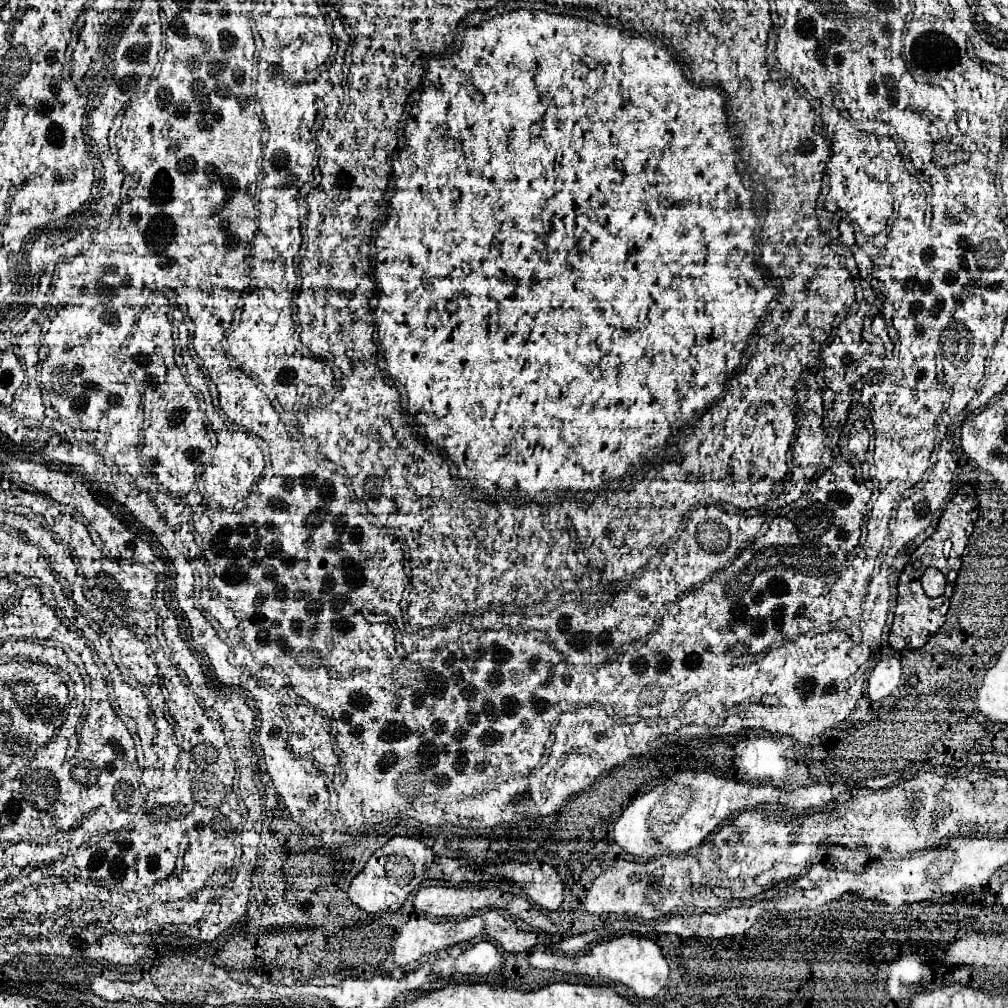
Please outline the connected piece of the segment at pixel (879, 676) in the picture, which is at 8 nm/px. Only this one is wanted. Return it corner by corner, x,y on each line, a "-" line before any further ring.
886,657
882,659
870,679
868,679
868,697
872,701
882,701
884,697
888,697
900,683
902,677
902,665
896,657

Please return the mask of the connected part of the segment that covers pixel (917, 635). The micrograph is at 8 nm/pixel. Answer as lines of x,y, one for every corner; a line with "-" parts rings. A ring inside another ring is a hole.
912,561
906,565
906,569
900,575
900,583
898,583
898,605
896,605
896,613
894,613
894,623
890,629
890,647
896,651
902,649
920,649
922,645
928,643
928,639
944,625
946,621
946,611
948,611
948,603
950,603
950,595
942,595
936,599
926,597
926,593
922,591
920,585
920,577
924,571
920,569
912,569

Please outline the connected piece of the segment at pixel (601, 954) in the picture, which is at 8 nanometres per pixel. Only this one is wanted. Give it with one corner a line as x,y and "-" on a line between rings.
630,933
602,941
598,945
594,945
594,949
590,953
586,953
578,959
568,959
568,957
544,953
544,951
534,951
530,957
530,963
536,969
562,971
562,973
570,973
570,975
590,975
590,977
602,977
602,979
610,979
616,983
624,983
626,987
632,987
638,997
644,997
644,999
656,997
660,993
660,989
666,985
668,975
670,975
668,961
664,959
656,941
648,939
648,937
634,937

